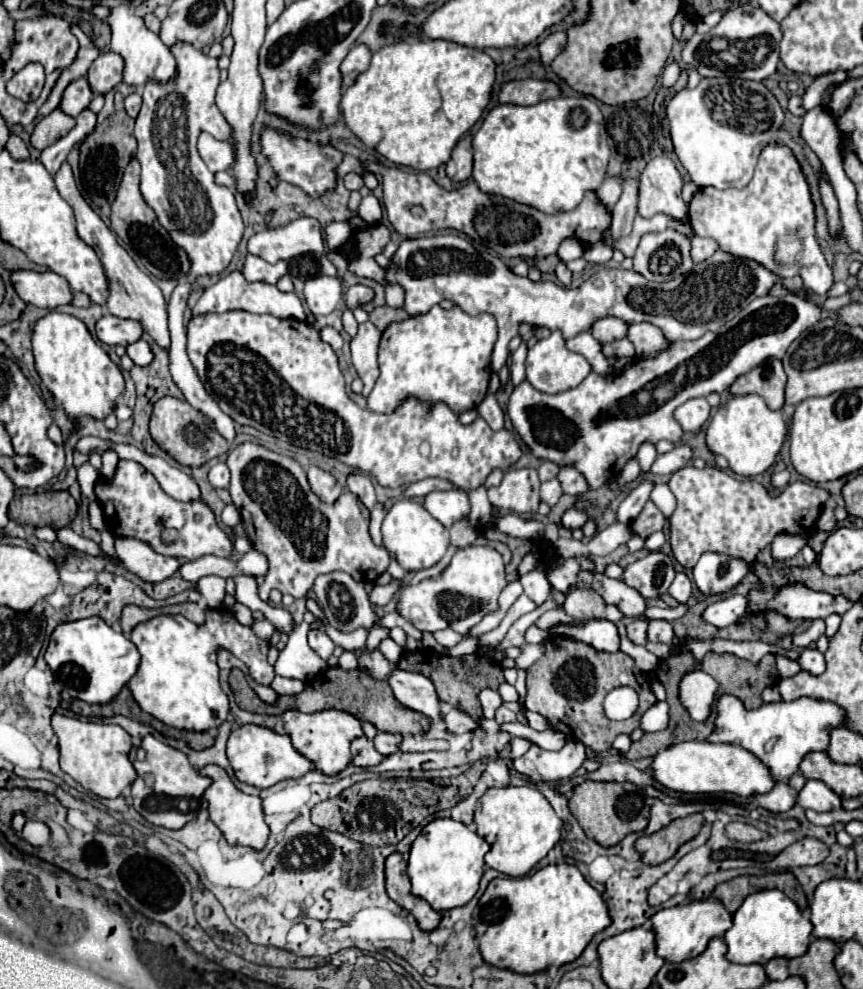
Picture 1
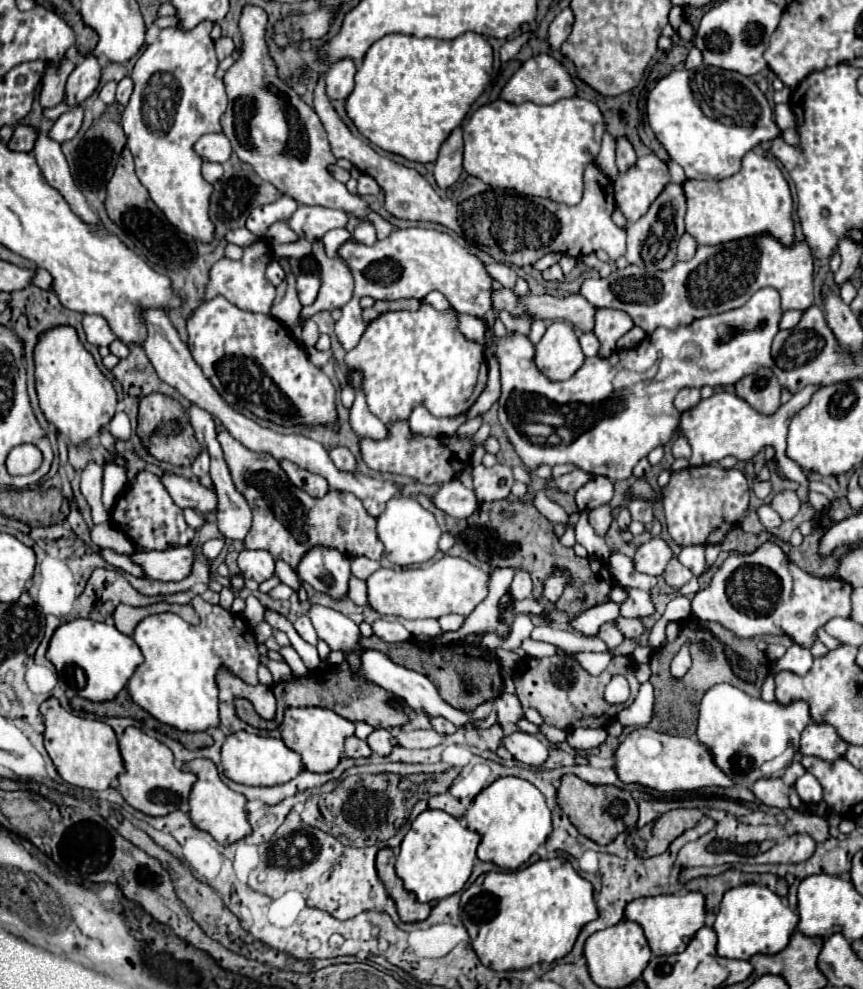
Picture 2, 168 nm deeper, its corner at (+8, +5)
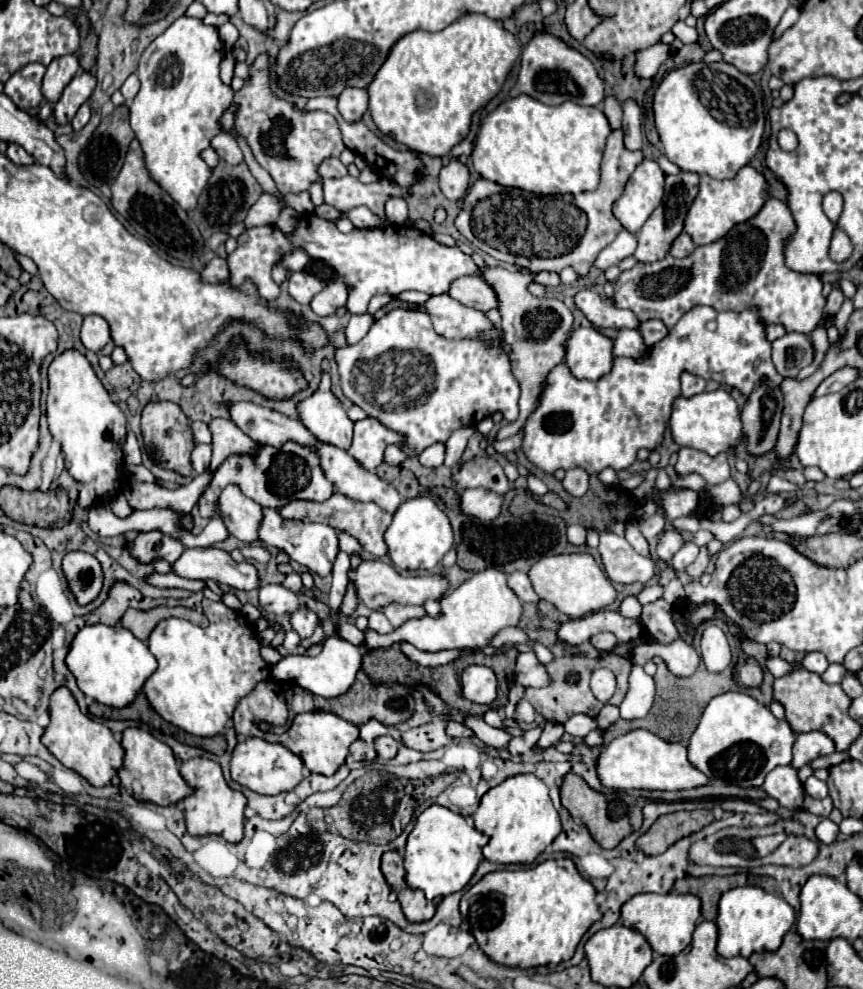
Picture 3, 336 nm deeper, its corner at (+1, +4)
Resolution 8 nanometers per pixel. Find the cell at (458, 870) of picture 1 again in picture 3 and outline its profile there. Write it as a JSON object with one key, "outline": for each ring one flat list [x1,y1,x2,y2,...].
{"outline":[[430,805,426,811,418,815,414,829,408,835,406,855,404,855,408,887,424,891,424,895,430,901,464,889,472,879,478,863,484,859,482,847,486,843,488,837,470,827,462,815,452,813,450,809,440,805]]}

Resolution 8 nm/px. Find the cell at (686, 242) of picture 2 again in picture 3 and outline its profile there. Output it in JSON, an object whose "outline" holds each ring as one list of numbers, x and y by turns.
{"outline":[[680,233,680,235,672,241,668,255,672,255,672,257,688,257,688,255,694,251,694,247,696,247,696,245,692,243,690,235]]}

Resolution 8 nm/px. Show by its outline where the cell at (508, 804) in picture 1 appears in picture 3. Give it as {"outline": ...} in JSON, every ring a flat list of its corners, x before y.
{"outline":[[514,775,484,793,478,811,474,813,474,827,490,835,484,847,484,857,498,865,534,863,534,859,558,837,562,831,558,811,554,809,548,787,536,775]]}

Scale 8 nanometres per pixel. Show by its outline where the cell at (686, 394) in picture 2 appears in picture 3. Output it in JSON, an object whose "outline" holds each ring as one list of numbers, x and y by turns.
{"outline":[[684,371,680,375,680,383,682,383,682,395,684,397,692,397,692,395,702,393,704,385,706,385,706,381,702,377,696,377,696,375,688,373,688,371]]}

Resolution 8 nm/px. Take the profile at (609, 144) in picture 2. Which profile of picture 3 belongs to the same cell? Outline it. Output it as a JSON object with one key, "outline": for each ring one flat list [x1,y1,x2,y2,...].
{"outline":[[606,97,602,103,602,111,610,121,612,129,618,129,622,123,622,103,616,97]]}

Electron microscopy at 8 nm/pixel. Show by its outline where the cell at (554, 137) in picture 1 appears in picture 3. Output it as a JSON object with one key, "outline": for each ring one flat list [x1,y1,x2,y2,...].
{"outline":[[518,95,514,99,508,99,504,103,500,103,482,123,478,135,476,135,476,143,474,143,474,151,472,151,472,165,474,169,488,181,494,181,494,183,500,183,504,187,516,187,516,189,524,189,524,191,530,191,530,193,538,193,538,195,558,195,558,193,582,193,582,191,594,191,600,183,600,161,602,161,602,153,604,153,604,147,606,147,606,139,610,135,610,125,608,125,608,119,606,115,598,109,598,107,584,107,584,105,578,105,578,103,562,103,562,105,544,105,528,95]]}

